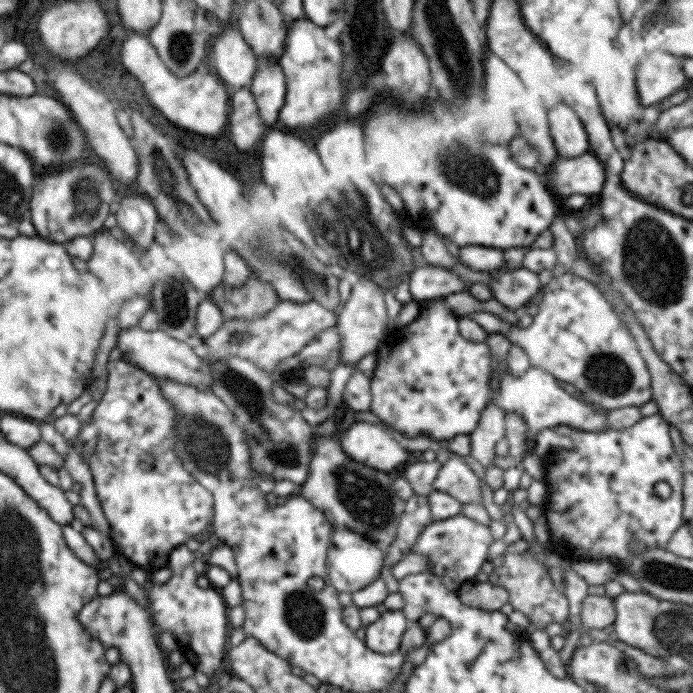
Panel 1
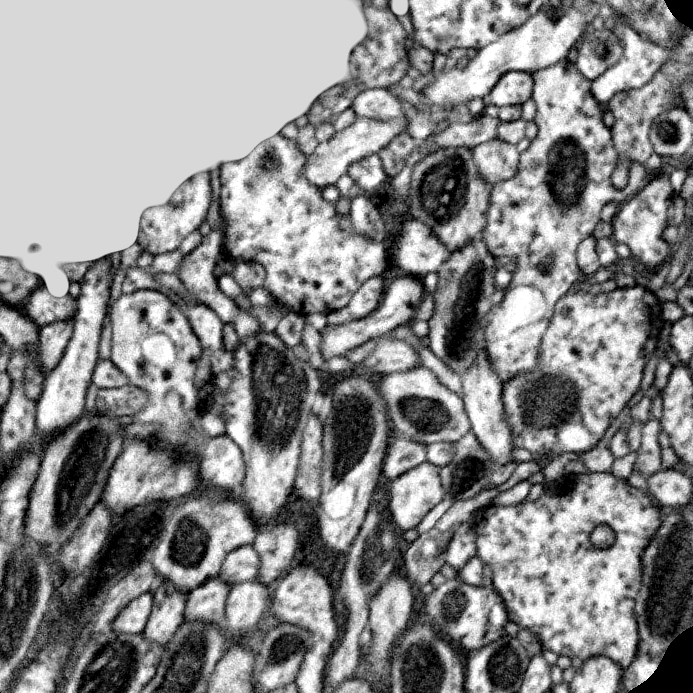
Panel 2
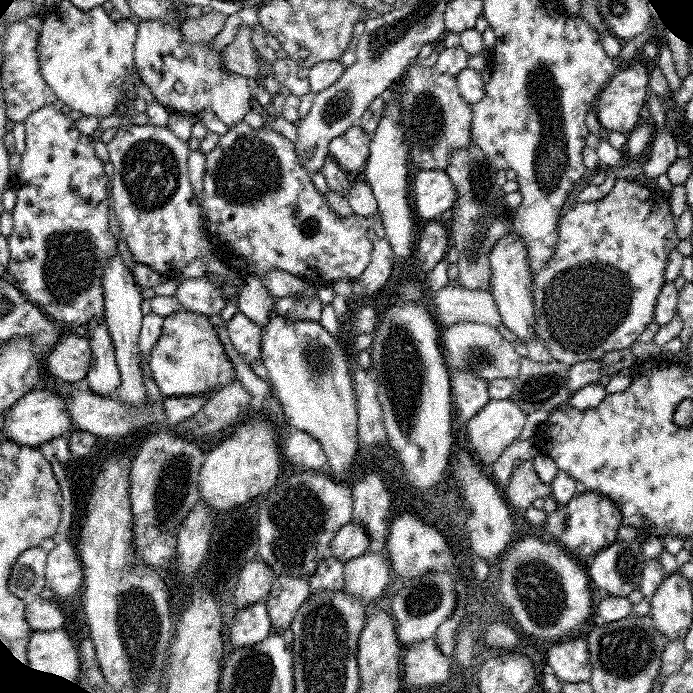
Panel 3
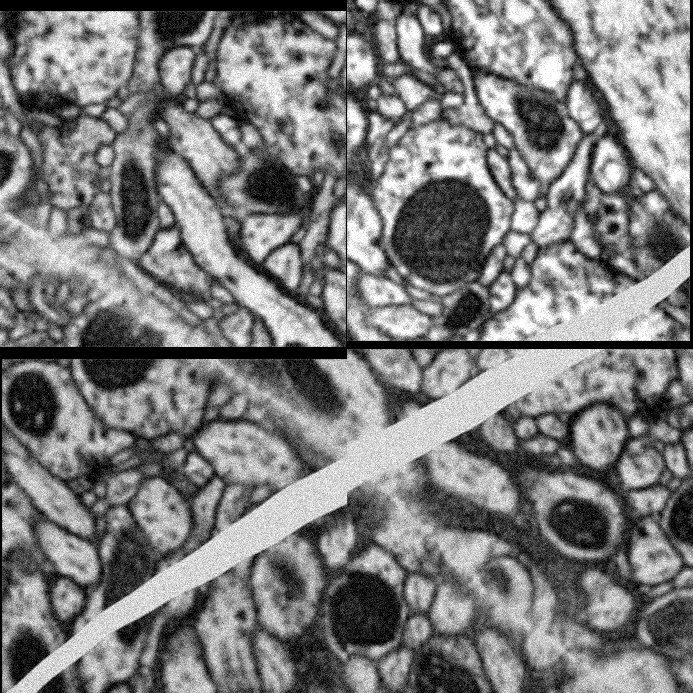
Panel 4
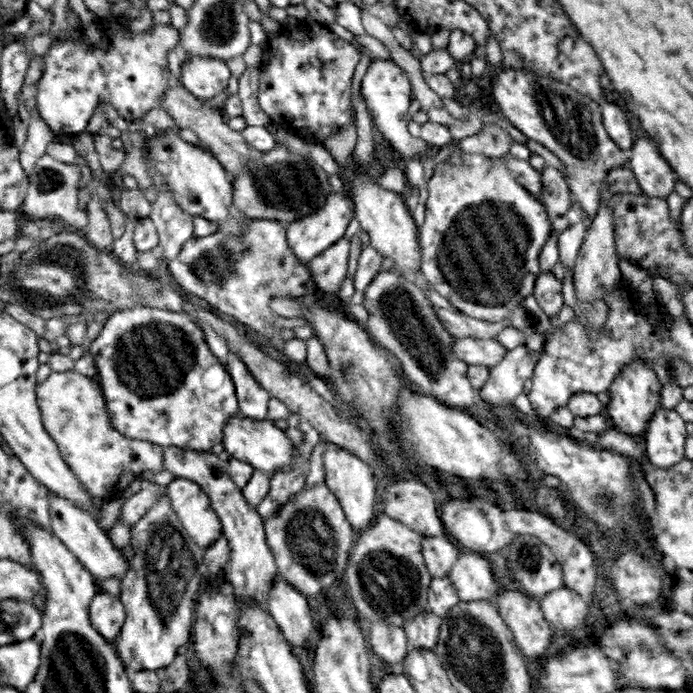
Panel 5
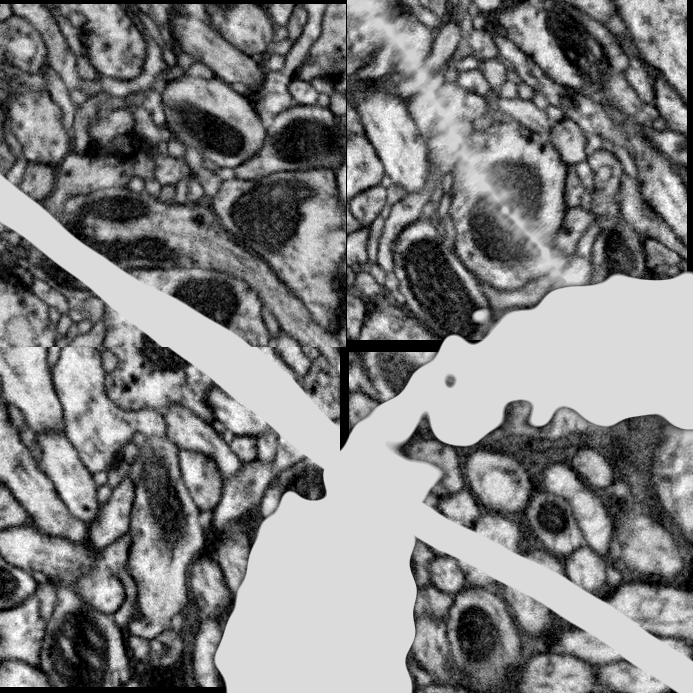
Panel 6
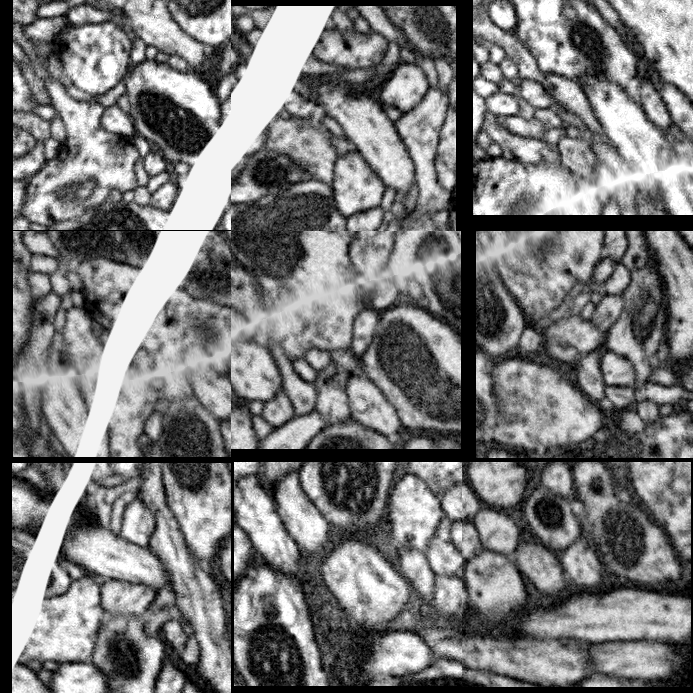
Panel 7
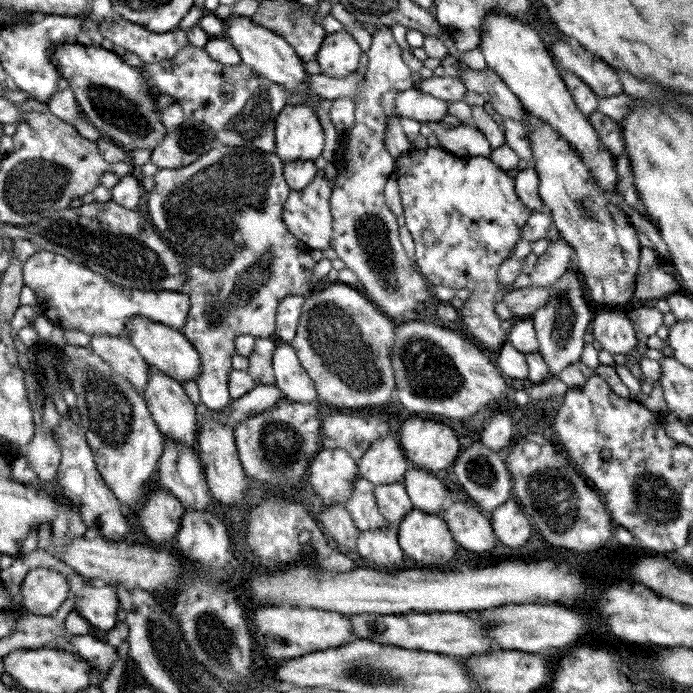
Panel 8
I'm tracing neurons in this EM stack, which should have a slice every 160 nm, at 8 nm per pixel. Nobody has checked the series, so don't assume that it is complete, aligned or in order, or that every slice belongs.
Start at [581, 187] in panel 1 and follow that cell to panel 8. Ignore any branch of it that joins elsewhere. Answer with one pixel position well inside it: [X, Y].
[43, 592]

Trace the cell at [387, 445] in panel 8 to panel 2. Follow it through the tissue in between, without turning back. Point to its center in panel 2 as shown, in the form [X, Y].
[240, 564]

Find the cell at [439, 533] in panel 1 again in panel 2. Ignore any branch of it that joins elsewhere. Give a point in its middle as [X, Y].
[380, 103]

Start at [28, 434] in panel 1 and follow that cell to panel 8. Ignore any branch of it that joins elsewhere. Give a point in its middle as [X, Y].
[600, 80]

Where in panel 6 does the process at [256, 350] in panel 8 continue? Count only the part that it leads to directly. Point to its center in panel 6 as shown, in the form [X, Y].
[319, 390]

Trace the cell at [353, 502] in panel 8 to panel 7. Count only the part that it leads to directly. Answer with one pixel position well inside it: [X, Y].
[444, 559]

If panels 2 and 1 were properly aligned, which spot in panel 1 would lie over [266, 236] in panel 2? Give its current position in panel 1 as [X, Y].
[480, 365]

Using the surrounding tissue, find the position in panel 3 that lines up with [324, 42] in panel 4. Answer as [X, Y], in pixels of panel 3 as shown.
[598, 59]

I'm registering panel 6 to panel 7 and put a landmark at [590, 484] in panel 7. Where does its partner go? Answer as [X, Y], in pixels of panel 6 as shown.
[595, 476]

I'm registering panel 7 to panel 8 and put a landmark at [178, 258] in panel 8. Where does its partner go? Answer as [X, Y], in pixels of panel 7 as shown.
[240, 272]

